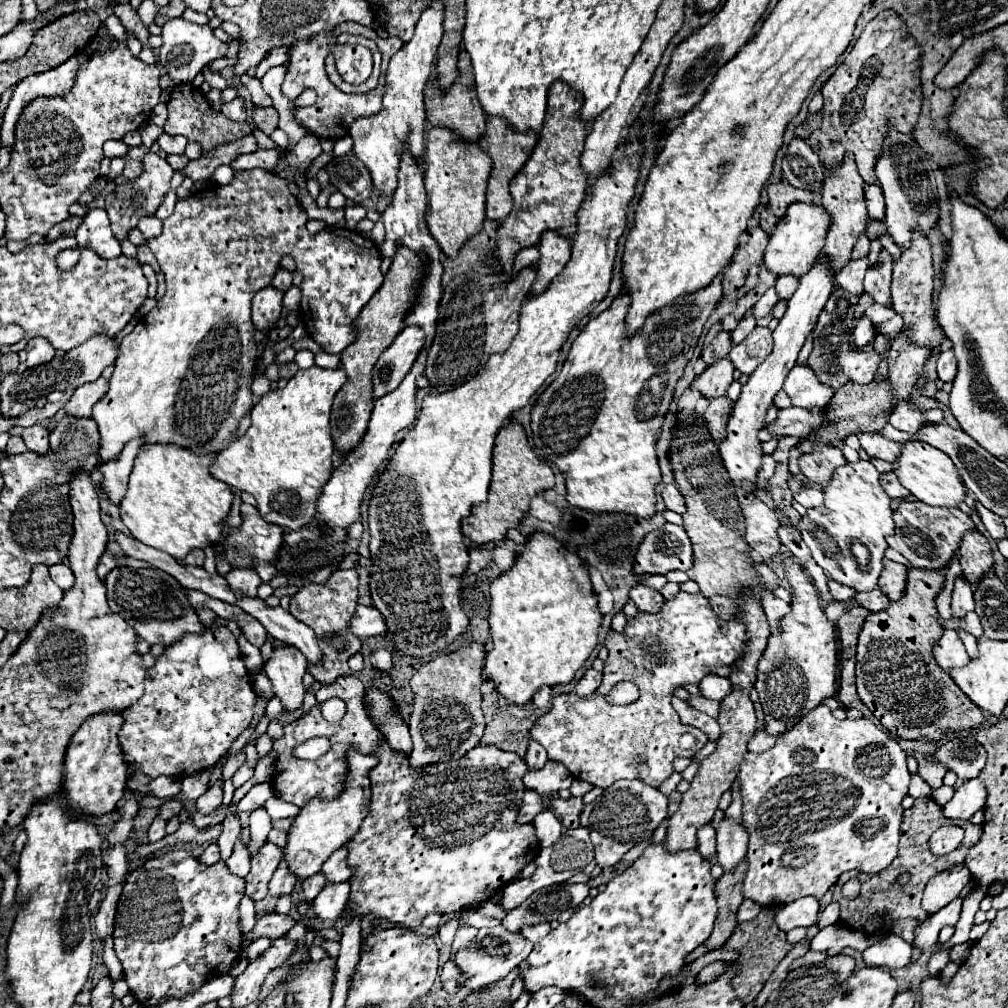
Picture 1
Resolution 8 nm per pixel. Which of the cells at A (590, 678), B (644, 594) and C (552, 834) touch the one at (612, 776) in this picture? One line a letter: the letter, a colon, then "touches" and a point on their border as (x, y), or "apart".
A: touches (592, 692)
B: touches (653, 613)
C: apart

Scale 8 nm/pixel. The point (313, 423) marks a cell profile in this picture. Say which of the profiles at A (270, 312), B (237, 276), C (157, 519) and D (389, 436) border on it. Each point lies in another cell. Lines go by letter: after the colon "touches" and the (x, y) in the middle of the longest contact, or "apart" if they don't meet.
A: apart
B: touches (224, 447)
C: touches (218, 478)
D: touches (320, 494)

